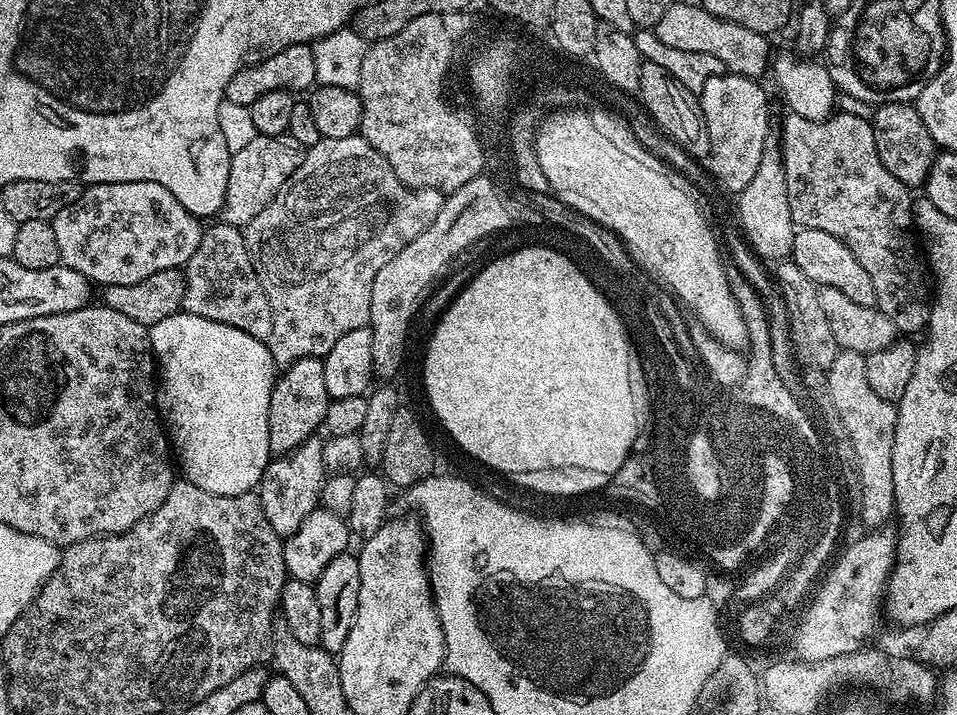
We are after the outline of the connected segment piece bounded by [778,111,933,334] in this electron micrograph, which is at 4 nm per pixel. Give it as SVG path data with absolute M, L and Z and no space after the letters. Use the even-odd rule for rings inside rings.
M839 112L826 120L788 114L778 129L792 222L802 228L826 230L826 234L843 240L870 274L876 307L894 322L897 333L923 333L932 313L933 297L914 235L913 193L882 166L871 123L852 112Z

